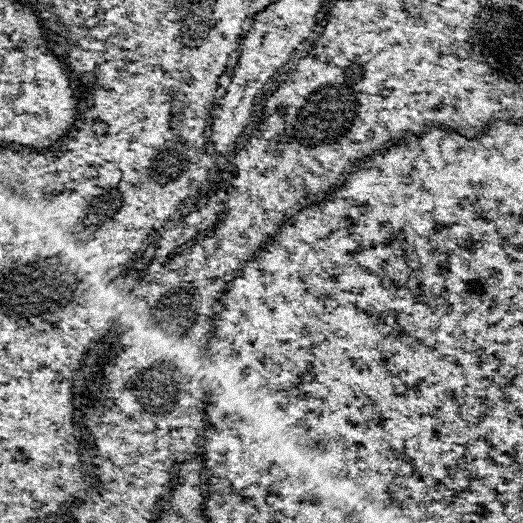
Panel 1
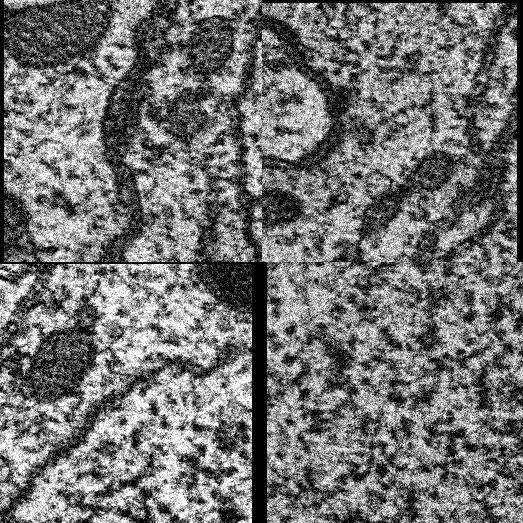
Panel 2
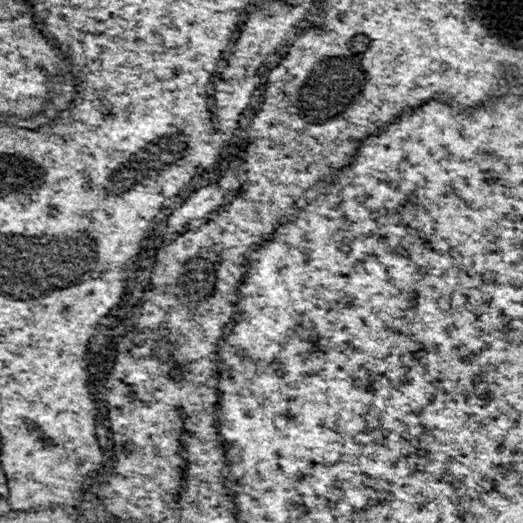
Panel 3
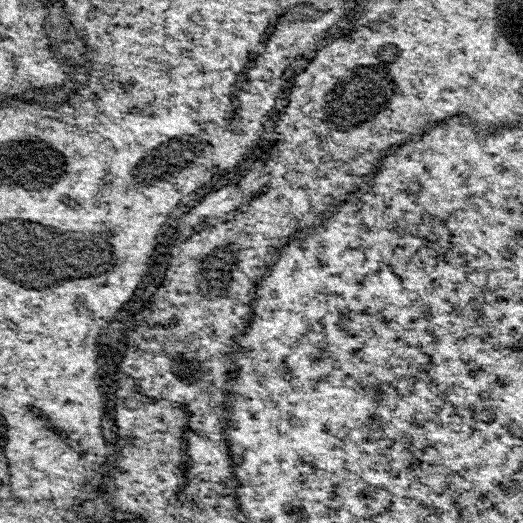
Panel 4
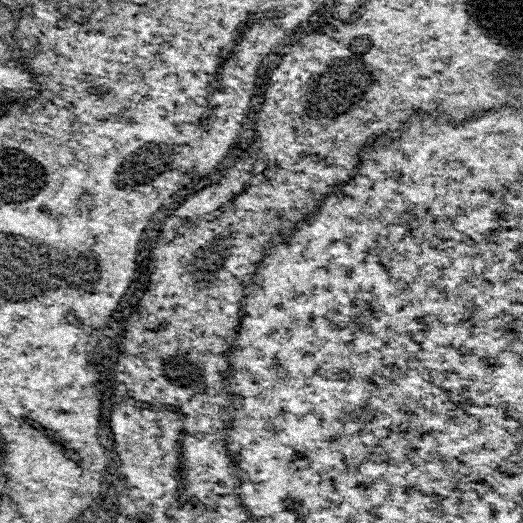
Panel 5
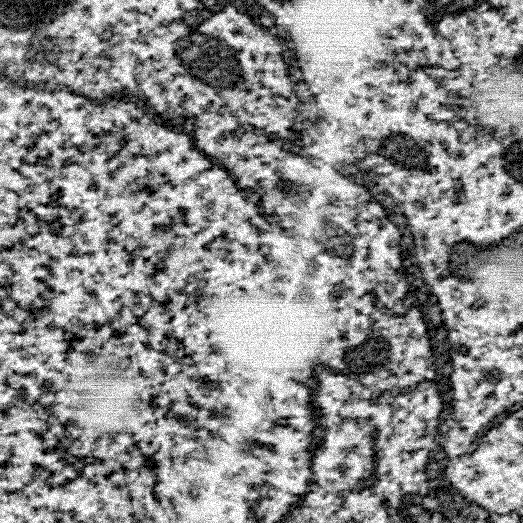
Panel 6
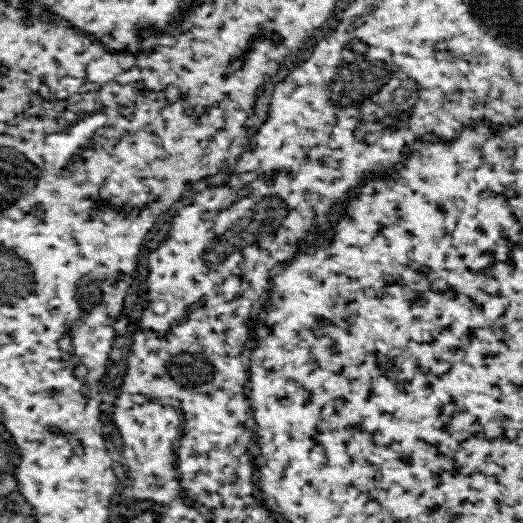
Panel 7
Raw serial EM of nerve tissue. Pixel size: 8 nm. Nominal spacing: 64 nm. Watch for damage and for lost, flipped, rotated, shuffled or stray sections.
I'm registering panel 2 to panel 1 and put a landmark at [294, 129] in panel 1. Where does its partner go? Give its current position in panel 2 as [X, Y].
[30, 378]

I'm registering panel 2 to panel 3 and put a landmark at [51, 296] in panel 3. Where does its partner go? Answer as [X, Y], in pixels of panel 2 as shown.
[69, 64]

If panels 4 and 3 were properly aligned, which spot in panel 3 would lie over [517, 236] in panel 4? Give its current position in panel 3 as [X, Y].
[500, 218]

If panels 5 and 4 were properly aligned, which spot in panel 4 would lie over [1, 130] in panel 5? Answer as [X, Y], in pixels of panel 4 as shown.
[24, 117]

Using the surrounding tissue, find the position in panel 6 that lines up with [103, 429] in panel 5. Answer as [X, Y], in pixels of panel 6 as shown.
[449, 413]

